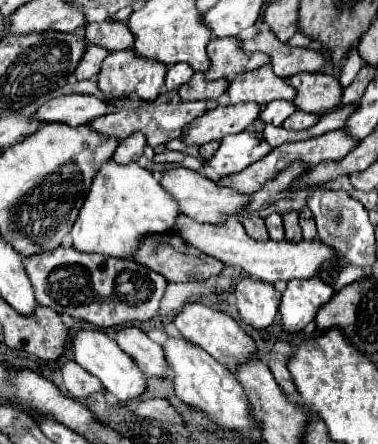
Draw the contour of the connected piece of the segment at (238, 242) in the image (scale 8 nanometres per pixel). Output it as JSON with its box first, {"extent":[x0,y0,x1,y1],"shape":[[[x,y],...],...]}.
{"extent":[172,213,330,283],"shape":[[[180,213],[172,231],[178,233],[178,237],[182,237],[182,241],[186,241],[186,245],[194,245],[202,253],[212,255],[212,257],[224,261],[226,265],[240,265],[250,277],[266,281],[266,283],[274,283],[278,279],[282,279],[282,281],[310,279],[310,277],[318,275],[318,265],[324,265],[326,261],[330,261],[330,249],[326,249],[322,245],[322,241],[318,241],[318,239],[312,239],[312,241],[302,239],[298,243],[286,241],[286,239],[256,241],[246,235],[242,223],[236,217],[226,217],[226,221],[222,221],[222,225],[202,225],[198,221],[186,217],[184,213]]]}

